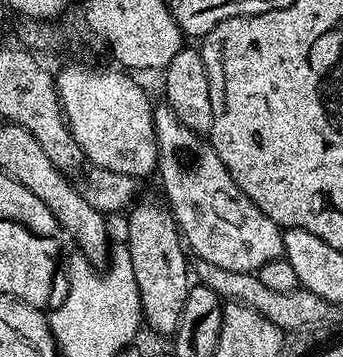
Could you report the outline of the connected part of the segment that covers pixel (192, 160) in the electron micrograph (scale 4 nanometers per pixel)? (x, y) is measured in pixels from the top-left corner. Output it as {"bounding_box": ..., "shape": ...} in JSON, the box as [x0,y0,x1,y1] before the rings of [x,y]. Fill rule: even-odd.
{"bounding_box":[152,103,284,274],"shape":[[[167,103],[155,106],[152,123],[156,128],[156,173],[160,185],[168,196],[167,208],[176,220],[176,228],[187,248],[204,260],[205,266],[213,265],[226,271],[255,274],[270,259],[281,256],[284,251],[284,236],[281,226],[276,225],[263,211],[233,183],[228,168],[214,151],[211,140],[204,141],[193,126],[183,125],[175,111]]]}

